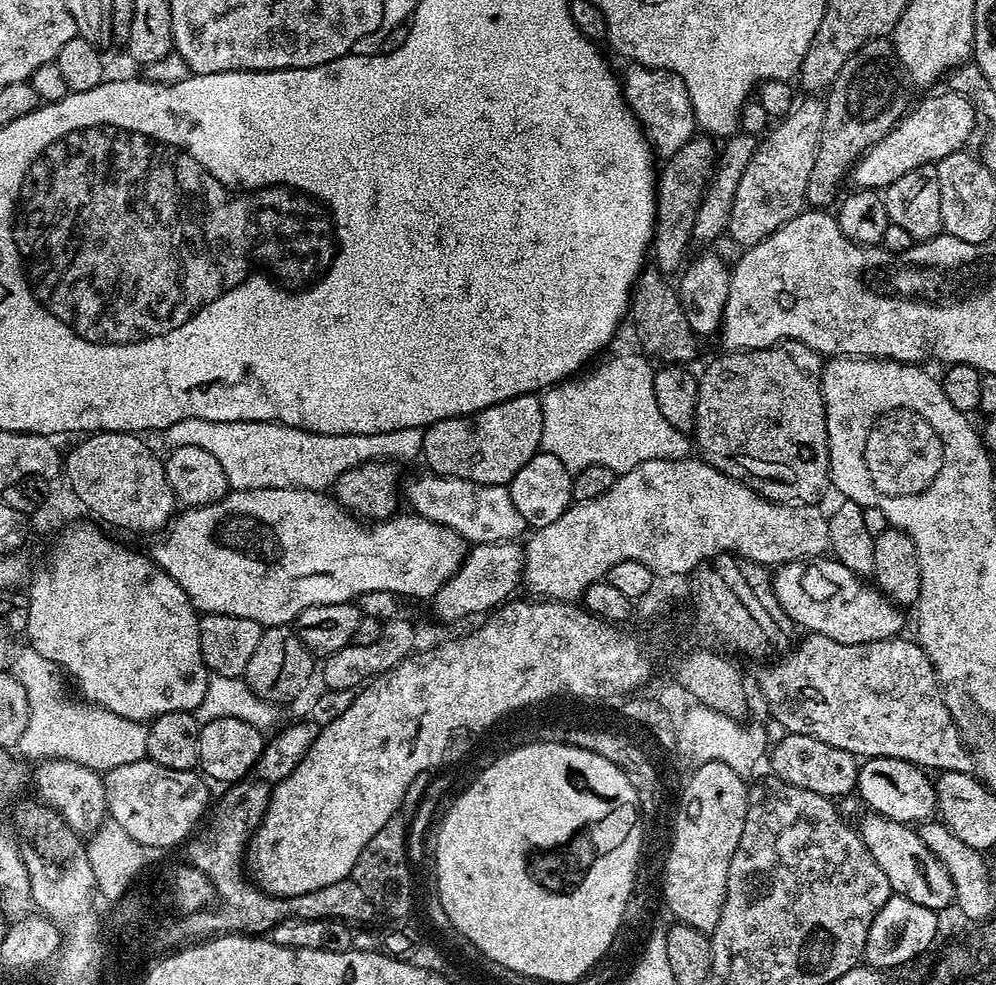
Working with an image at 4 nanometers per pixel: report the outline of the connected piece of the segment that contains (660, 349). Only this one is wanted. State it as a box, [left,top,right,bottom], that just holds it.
[630,263,699,365]

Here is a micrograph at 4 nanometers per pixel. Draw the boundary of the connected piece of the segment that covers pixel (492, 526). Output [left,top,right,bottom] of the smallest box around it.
[406,475,526,546]

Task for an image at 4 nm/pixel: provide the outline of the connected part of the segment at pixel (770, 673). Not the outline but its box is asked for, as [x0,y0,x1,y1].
[760,634,974,773]

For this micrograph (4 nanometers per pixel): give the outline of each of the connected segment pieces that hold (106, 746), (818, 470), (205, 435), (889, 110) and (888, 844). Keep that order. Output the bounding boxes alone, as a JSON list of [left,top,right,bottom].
[[10,646,148,774],[694,340,830,504],[162,418,424,492],[806,38,909,210],[858,811,956,910]]

